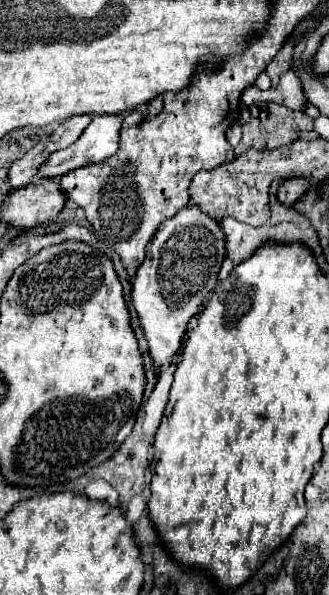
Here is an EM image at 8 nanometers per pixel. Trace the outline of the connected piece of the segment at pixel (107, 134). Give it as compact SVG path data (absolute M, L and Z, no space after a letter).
M120 115L94 117L76 143L50 155L46 165L40 167L38 175L58 179L72 169L78 169L90 163L100 163L106 157L112 157L114 151L118 151L122 121L124 119Z

